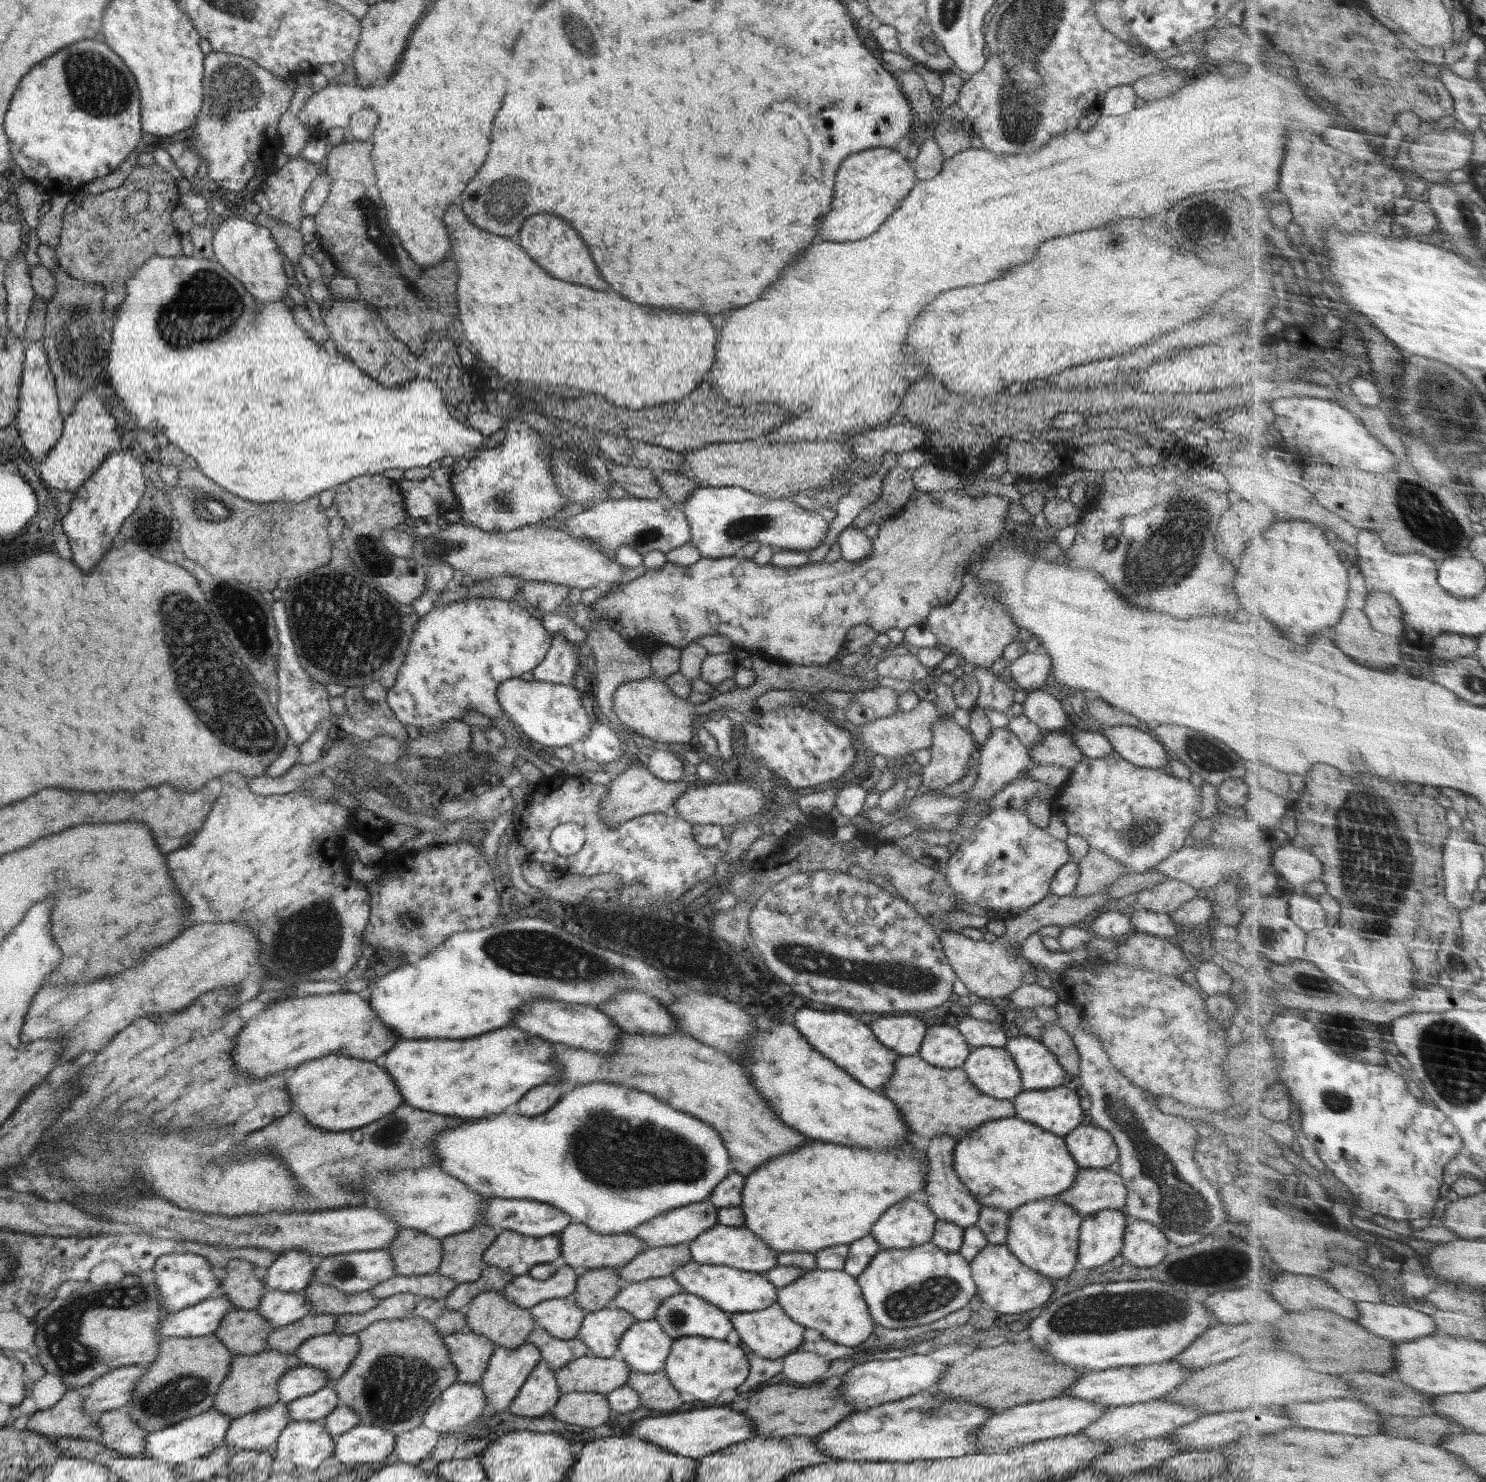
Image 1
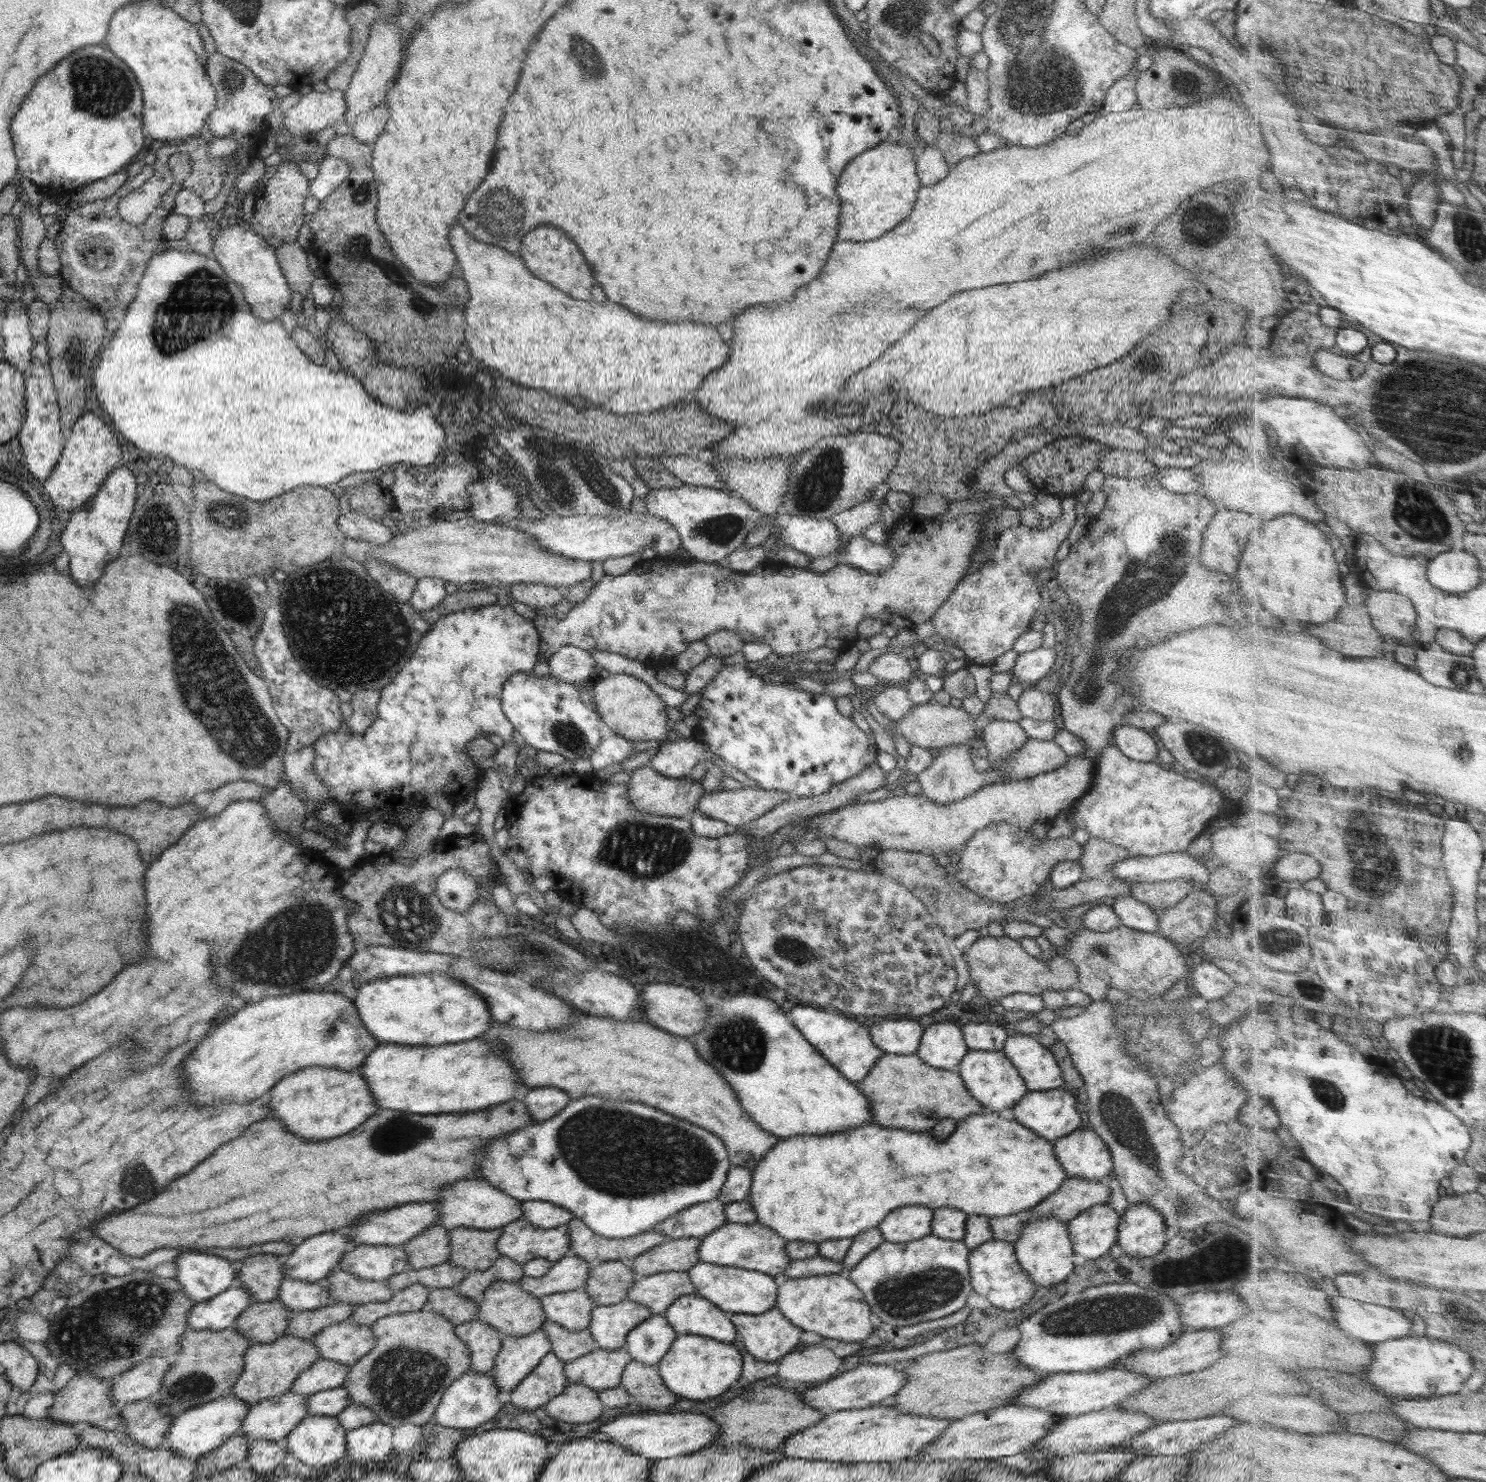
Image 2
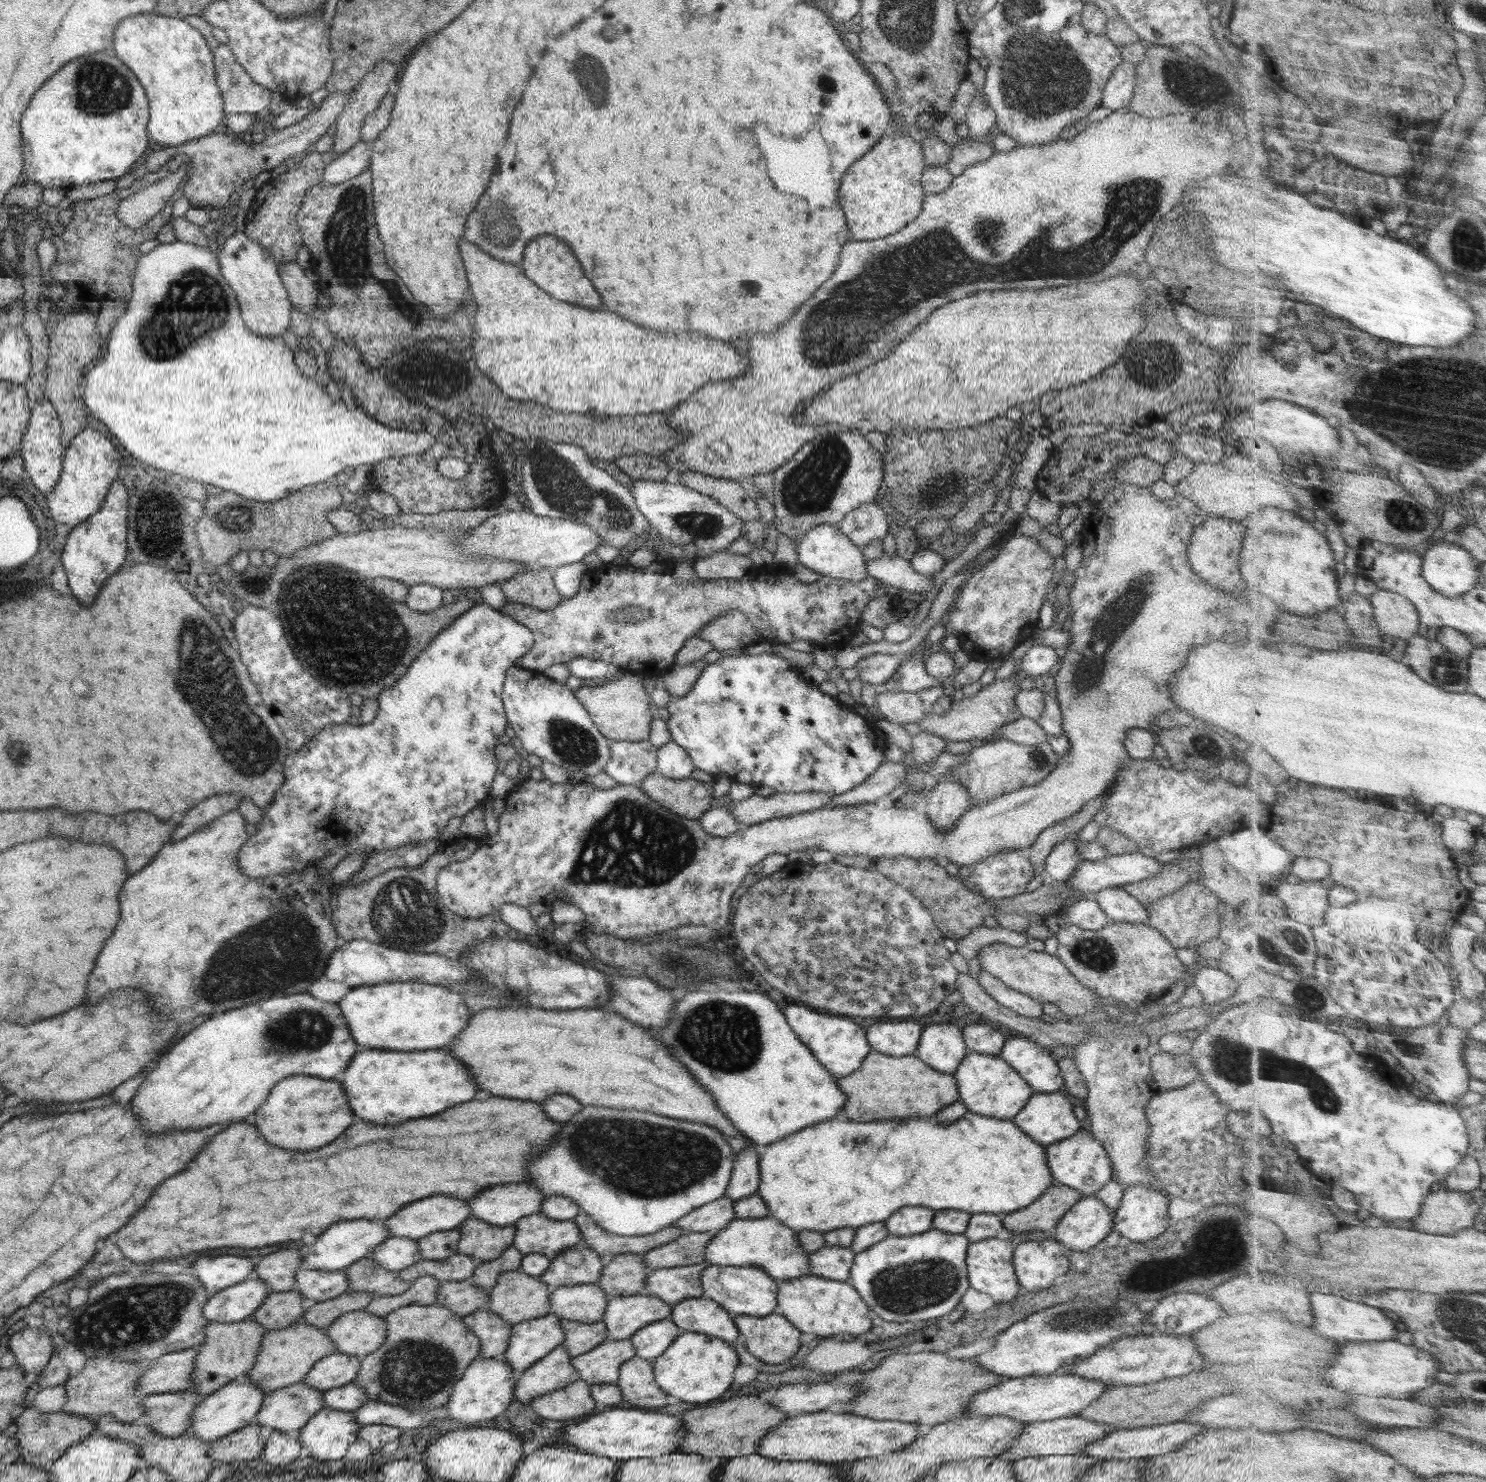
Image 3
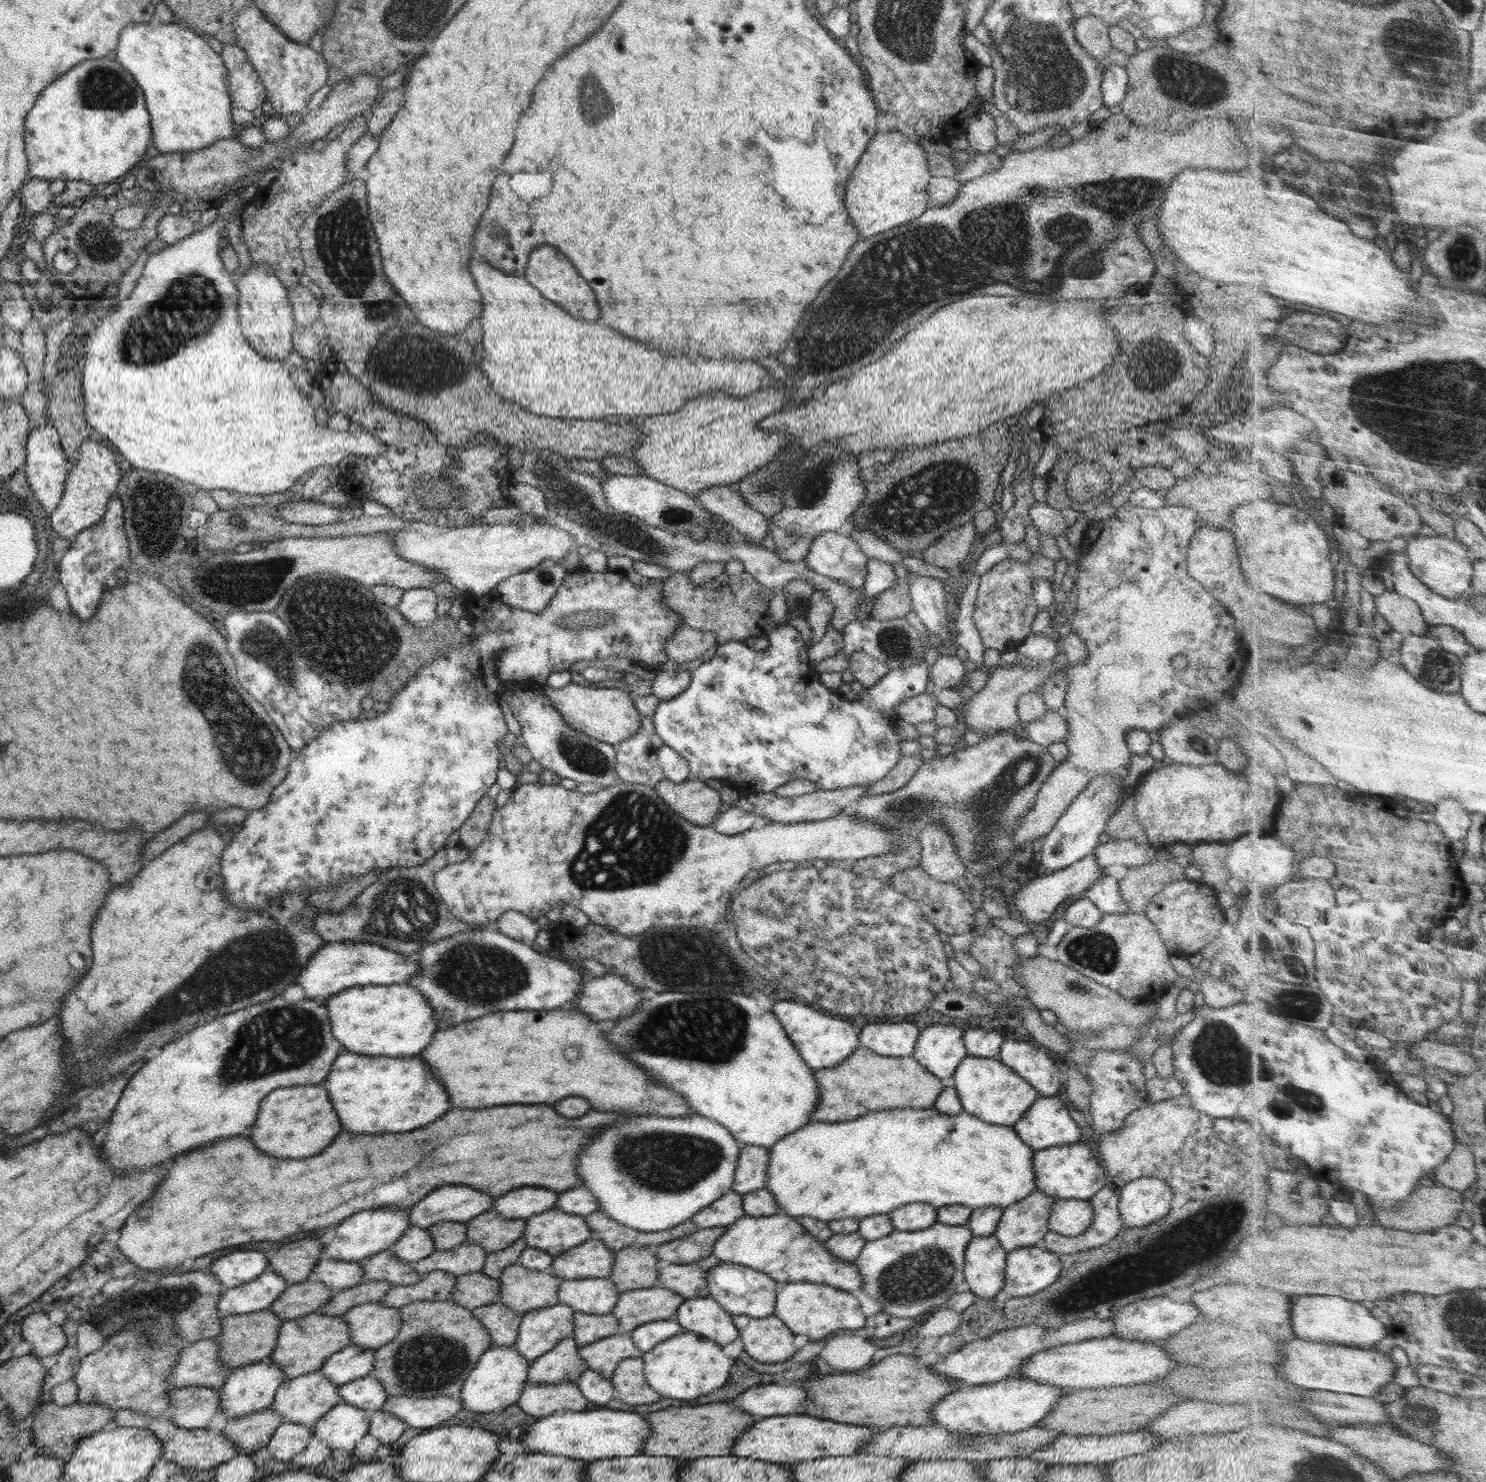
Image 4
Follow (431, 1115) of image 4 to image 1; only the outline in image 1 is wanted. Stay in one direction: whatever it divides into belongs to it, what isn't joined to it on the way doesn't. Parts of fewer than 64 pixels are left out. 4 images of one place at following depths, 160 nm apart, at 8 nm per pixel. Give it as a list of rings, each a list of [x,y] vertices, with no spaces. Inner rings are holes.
[[[514,1024],[504,1025],[480,1036],[460,1040],[400,1039],[380,1058],[379,1064],[393,1078],[404,1104],[430,1113],[462,1116],[462,1118],[482,1118],[488,1114],[500,1114],[506,1106],[516,1104],[530,1088],[558,1080],[558,1064],[552,1058],[554,1046],[550,1041],[546,1042],[540,1036],[524,1032],[514,1026]]]

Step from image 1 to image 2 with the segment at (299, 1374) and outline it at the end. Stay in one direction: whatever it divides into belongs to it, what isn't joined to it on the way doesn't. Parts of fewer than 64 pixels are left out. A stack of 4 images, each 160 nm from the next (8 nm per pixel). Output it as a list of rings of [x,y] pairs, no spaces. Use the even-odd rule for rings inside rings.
[[[320,1357],[298,1376],[290,1391],[310,1396],[320,1391],[342,1387],[350,1369],[351,1367],[345,1364]]]

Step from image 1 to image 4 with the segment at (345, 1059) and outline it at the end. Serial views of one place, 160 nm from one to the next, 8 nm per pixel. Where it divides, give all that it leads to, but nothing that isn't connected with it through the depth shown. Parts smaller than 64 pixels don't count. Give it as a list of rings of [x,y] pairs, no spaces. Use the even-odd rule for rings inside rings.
[[[296,1086],[272,1090],[260,1103],[258,1118],[248,1134],[256,1148],[274,1158],[308,1158],[320,1154],[342,1130],[328,1092],[322,1086]]]

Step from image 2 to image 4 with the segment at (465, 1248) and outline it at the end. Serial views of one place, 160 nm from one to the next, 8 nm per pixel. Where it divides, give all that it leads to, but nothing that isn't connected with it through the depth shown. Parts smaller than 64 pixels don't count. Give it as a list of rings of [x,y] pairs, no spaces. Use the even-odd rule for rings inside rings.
[[[494,1209],[488,1210],[471,1218],[467,1226],[467,1241],[479,1244],[487,1253],[498,1252],[523,1236],[526,1226],[525,1219],[505,1219]]]

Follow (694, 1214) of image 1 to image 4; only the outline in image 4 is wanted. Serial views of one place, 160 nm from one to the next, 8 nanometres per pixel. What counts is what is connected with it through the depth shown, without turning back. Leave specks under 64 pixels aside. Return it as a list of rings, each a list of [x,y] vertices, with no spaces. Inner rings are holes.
[[[730,1191],[696,1213],[692,1220],[700,1229],[728,1227],[744,1215],[743,1195]]]

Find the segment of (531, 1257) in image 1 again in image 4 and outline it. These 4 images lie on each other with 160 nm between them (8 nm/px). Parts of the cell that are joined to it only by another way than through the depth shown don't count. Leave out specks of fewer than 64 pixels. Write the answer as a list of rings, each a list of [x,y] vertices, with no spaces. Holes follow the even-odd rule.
[[[551,1208],[525,1219],[522,1238],[528,1247],[546,1251],[550,1256],[566,1252],[590,1239],[592,1231],[585,1217]]]

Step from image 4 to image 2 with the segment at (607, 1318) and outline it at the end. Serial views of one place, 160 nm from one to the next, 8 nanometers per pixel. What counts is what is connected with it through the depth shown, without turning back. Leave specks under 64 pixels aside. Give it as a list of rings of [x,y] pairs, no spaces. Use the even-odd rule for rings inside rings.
[[[546,1320],[541,1327],[542,1332],[546,1334],[548,1342],[552,1344],[552,1354],[556,1354],[562,1362],[570,1362],[585,1356],[598,1349],[592,1333],[586,1328],[580,1332],[570,1332],[564,1330],[562,1326],[556,1325],[556,1322]]]

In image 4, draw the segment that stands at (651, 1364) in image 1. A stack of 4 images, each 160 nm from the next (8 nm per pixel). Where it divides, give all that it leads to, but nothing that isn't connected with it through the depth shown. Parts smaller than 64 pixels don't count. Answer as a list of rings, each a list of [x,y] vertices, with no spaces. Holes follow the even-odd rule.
[[[672,1319],[648,1322],[630,1331],[629,1336],[638,1350],[646,1354],[660,1342],[666,1342],[668,1338],[676,1337],[680,1332],[683,1332],[682,1327]]]

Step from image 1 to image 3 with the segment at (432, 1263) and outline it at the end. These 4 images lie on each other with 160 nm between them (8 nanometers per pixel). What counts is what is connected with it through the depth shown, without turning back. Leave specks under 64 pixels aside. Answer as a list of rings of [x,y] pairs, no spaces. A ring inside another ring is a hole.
[[[459,1229],[436,1231],[417,1240],[422,1259],[439,1261],[459,1252]]]

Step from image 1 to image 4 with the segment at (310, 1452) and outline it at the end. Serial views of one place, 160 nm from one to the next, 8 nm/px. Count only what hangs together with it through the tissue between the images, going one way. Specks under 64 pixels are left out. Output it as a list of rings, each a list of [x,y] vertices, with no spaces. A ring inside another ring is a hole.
[[[338,1403],[312,1427],[313,1434],[326,1441],[332,1453],[353,1454],[356,1444],[369,1432],[370,1417],[361,1408]]]

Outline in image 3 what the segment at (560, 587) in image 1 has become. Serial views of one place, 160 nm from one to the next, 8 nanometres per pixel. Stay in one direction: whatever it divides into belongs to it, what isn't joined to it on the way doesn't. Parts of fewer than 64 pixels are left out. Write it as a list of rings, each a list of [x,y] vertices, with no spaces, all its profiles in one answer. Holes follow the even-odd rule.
[[[539,567],[500,581],[498,585],[510,602],[533,606],[538,610],[550,610],[561,600],[552,571],[547,567]]]

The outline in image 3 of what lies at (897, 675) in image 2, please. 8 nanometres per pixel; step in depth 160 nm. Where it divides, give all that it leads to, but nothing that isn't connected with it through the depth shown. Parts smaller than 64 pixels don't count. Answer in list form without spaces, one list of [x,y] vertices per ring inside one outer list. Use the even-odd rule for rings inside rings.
[[[869,654],[856,663],[859,679],[865,684],[882,686],[900,666],[903,657],[892,654]]]

